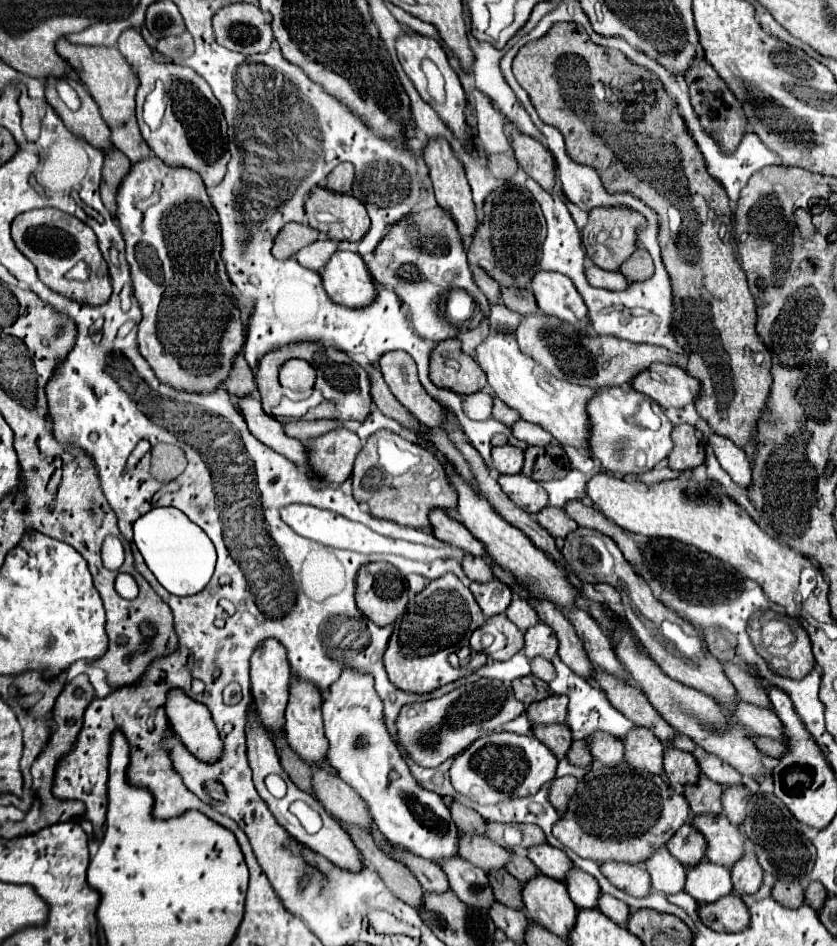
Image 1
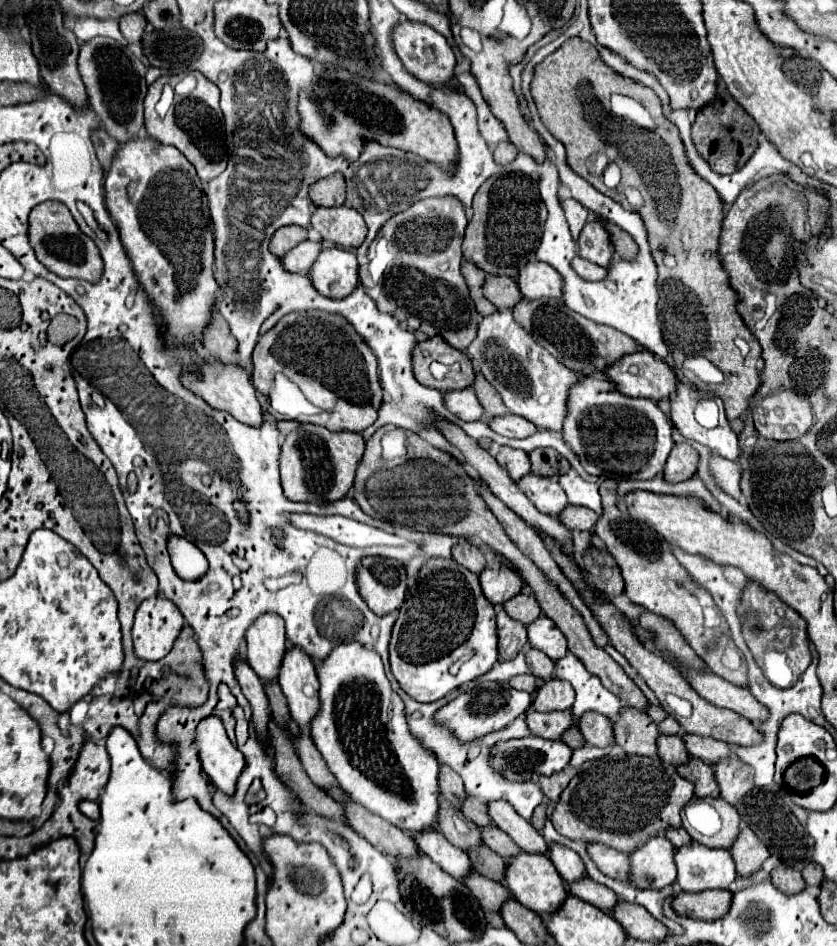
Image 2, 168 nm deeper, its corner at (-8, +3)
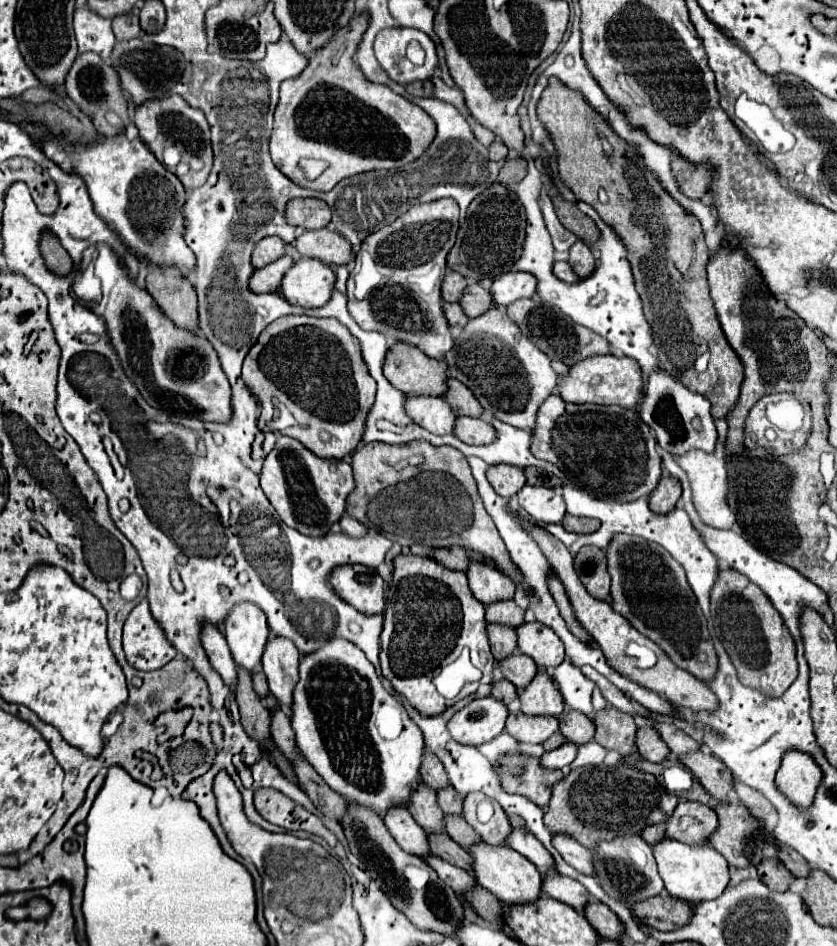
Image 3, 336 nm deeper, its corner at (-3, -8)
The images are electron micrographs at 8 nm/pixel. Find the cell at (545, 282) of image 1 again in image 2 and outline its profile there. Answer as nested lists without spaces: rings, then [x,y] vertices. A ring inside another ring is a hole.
[[[530,260],[518,272],[520,294],[528,300],[534,298],[560,298],[562,296],[562,278],[546,262]]]

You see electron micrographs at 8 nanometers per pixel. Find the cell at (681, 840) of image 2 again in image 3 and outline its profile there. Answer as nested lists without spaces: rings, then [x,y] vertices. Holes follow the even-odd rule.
[[[655,825],[655,827],[647,827],[647,831],[643,831],[641,835],[649,845],[657,845],[665,839],[665,825]]]

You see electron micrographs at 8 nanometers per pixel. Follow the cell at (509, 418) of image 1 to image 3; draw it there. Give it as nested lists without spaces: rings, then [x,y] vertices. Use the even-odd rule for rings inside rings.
[[[449,379],[449,391],[447,391],[445,399],[457,415],[467,415],[467,417],[481,417],[483,415],[483,407],[477,401],[477,397],[457,379]]]

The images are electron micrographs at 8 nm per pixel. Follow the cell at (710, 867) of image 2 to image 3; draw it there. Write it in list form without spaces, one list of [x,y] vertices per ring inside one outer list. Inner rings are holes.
[[[665,839],[661,845],[653,847],[655,859],[659,865],[659,875],[665,881],[665,889],[671,897],[683,899],[683,901],[707,901],[717,899],[727,883],[729,883],[729,871],[727,861],[723,855],[719,855],[713,847],[687,847],[685,843],[679,843],[675,839]]]

